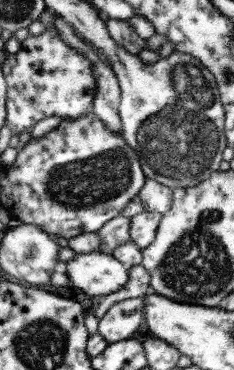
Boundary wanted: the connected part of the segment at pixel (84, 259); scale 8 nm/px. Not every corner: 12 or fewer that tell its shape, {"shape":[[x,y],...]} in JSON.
{"shape":[[77,253],[71,284],[101,299],[129,282],[111,253]]}

